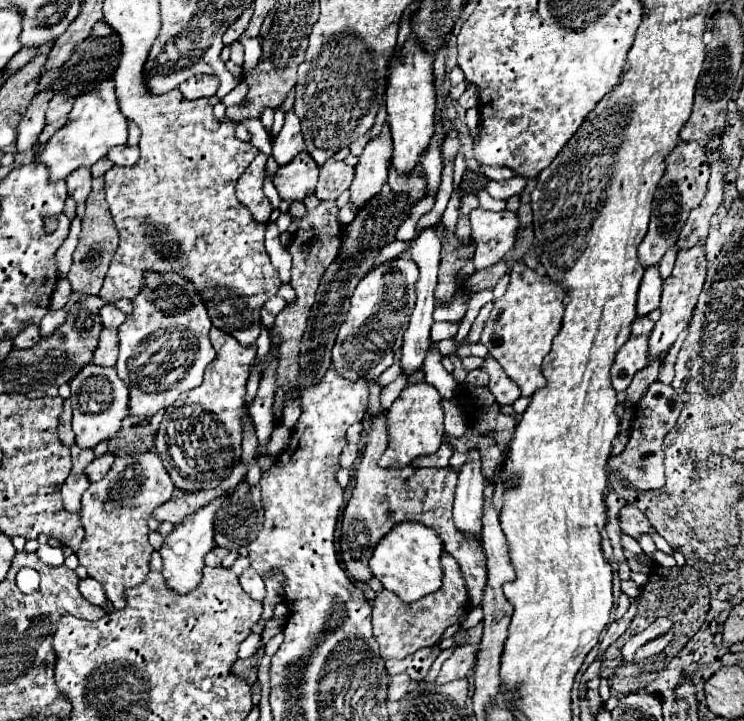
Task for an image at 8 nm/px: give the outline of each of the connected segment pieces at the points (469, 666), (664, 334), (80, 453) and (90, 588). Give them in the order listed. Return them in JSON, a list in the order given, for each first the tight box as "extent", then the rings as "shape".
[{"extent":[435,645,479,685],"shape":[[[459,645],[451,653],[451,657],[443,663],[441,673],[439,673],[439,677],[437,677],[435,683],[437,685],[445,685],[449,681],[469,677],[471,671],[477,665],[477,651],[479,651],[479,647],[475,647],[475,645]]]},{"extent":[647,245,707,361],"shape":[[[695,245],[693,249],[677,253],[673,275],[663,283],[663,295],[661,295],[661,307],[659,307],[661,319],[657,321],[657,325],[649,337],[649,355],[647,355],[649,361],[661,359],[673,347],[679,333],[689,325],[693,309],[697,305],[697,297],[699,297],[703,283],[705,283],[705,269],[707,269],[707,261],[705,261],[705,247],[703,245]]]},{"extent":[71,445,93,473],"shape":[[[77,445],[71,447],[71,455],[73,455],[73,469],[71,473],[83,473],[85,467],[93,461],[93,449],[79,449]]]},{"extent":[79,577,107,607],"shape":[[[91,577],[81,579],[79,581],[79,591],[93,605],[99,605],[99,607],[105,607],[107,605],[107,595],[105,595],[103,587],[95,579],[91,579]]]}]

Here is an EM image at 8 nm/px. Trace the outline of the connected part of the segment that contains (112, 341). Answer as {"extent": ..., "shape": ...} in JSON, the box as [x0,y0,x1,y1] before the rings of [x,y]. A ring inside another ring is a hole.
{"extent":[93,329,119,367],"shape":[[[103,329],[99,337],[99,349],[95,351],[93,363],[101,367],[113,367],[119,357],[119,337],[117,329]]]}

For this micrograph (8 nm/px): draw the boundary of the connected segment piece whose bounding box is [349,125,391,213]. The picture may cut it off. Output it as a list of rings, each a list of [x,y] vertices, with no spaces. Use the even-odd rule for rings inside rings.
[[[385,125],[383,135],[365,145],[363,155],[359,157],[359,165],[355,169],[355,181],[351,185],[351,207],[359,213],[387,183],[387,171],[391,161],[391,137]]]

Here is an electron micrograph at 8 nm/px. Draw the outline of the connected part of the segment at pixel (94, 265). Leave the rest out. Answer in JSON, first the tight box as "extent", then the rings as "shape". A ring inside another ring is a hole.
{"extent":[67,177,119,295],"shape":[[[101,177],[93,179],[93,191],[87,197],[85,203],[87,203],[87,211],[83,215],[83,229],[81,229],[81,235],[79,235],[79,245],[73,253],[73,265],[67,273],[67,279],[71,281],[73,291],[87,293],[87,295],[99,295],[103,279],[107,275],[107,269],[109,269],[111,259],[113,259],[113,255],[117,251],[117,245],[119,245],[119,233],[117,233],[117,227],[111,219],[109,205],[105,201],[105,191],[103,191]]]}

